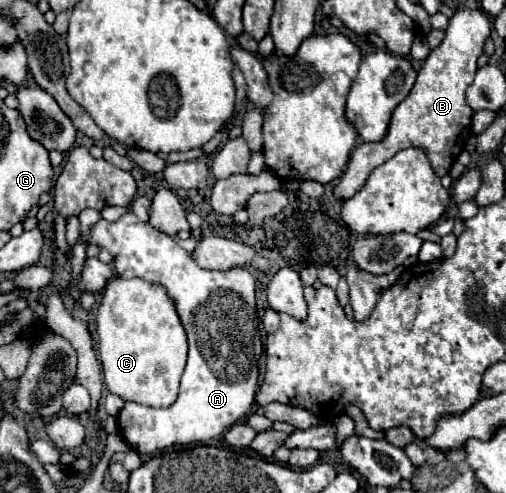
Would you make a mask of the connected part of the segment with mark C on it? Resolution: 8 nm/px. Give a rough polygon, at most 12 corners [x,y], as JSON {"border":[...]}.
{"border":[[115,277],[97,311],[105,385],[169,407],[187,333],[167,289]]}

